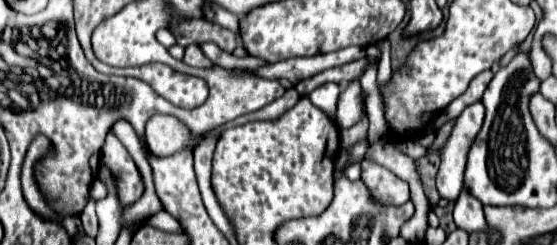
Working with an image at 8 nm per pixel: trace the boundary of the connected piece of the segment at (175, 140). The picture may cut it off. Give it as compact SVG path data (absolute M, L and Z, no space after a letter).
M155 115L151 117L151 123L147 123L147 147L155 155L171 155L187 145L197 147L197 143L203 137L193 137L183 125L179 125L177 119L169 115Z

